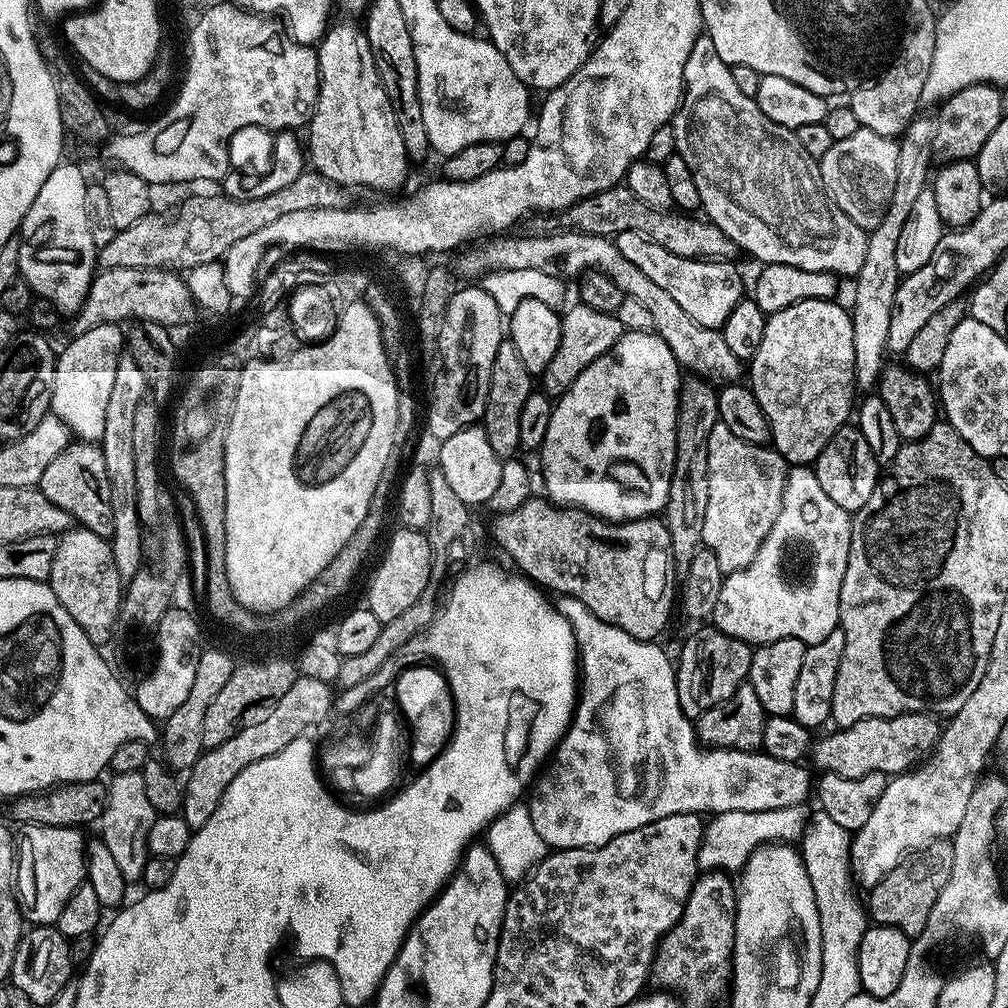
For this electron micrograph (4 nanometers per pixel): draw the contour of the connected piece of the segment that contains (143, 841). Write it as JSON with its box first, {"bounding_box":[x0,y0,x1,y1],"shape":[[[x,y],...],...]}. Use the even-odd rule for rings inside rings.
{"bounding_box":[98,772,158,882],"shape":[[[117,772],[111,777],[112,784],[107,785],[108,801],[98,821],[99,839],[102,840],[122,872],[127,882],[139,881],[144,874],[144,867],[150,855],[148,835],[150,826],[154,826],[158,813],[146,798],[146,786],[143,785],[143,774],[139,772]]]}

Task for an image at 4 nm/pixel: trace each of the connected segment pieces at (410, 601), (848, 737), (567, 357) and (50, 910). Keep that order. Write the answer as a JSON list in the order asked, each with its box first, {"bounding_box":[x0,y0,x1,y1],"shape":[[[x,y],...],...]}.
[{"bounding_box":[366,527,434,626],"shape":[[[397,527],[397,532],[388,540],[388,549],[384,552],[384,557],[380,560],[380,565],[372,572],[372,577],[368,580],[368,600],[366,607],[372,611],[374,618],[380,620],[381,625],[388,626],[391,620],[396,620],[399,616],[404,616],[420,600],[420,595],[428,588],[428,579],[434,576],[432,562],[434,553],[431,544],[428,543],[427,535],[423,531]]]},{"bounding_box":[810,712,941,780],"shape":[[[927,712],[871,716],[854,722],[854,726],[849,728],[832,730],[829,736],[822,737],[817,744],[815,741],[810,748],[810,760],[824,772],[833,772],[842,778],[855,780],[869,776],[872,772],[903,774],[935,749],[941,731],[941,721]]]},{"bounding_box":[542,302,626,398],"shape":[[[579,302],[573,304],[568,313],[565,311],[561,315],[558,350],[554,352],[554,358],[550,360],[550,366],[546,368],[542,377],[543,391],[552,398],[559,397],[565,388],[570,387],[574,378],[578,378],[578,374],[582,374],[582,370],[586,370],[590,362],[610,352],[626,332],[615,314],[599,312]]]},{"bounding_box":[16,824,86,926],"shape":[[[26,824],[19,831],[16,895],[23,919],[32,926],[55,925],[62,906],[70,902],[70,894],[85,883],[86,836],[80,828],[51,828],[41,824]]]}]

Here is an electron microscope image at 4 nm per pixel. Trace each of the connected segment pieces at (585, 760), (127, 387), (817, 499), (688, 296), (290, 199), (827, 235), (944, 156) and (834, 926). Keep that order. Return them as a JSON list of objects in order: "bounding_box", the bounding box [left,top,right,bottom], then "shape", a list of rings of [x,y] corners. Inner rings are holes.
[{"bounding_box":[526,596,808,849],"shape":[[[560,596],[558,602],[558,611],[571,622],[576,633],[578,699],[572,724],[552,752],[550,763],[535,781],[532,797],[530,792],[526,803],[528,820],[549,849],[599,848],[610,842],[614,834],[640,828],[648,821],[673,811],[677,807],[676,800],[680,799],[688,803],[685,804],[687,811],[697,814],[730,810],[761,812],[795,808],[805,803],[808,780],[804,777],[803,763],[782,762],[778,758],[770,758],[762,750],[739,752],[733,748],[710,748],[698,743],[693,721],[680,709],[673,661],[668,661],[659,643],[639,640],[618,626],[598,619],[573,596]],[[600,732],[608,732],[608,756],[614,763],[620,764],[616,772],[620,775],[620,792],[624,797],[613,806],[612,812],[608,812],[607,806],[600,801],[604,792],[604,784],[600,781]],[[636,787],[640,787],[640,792],[628,796]]]},{"bounding_box":[98,354,146,582],"shape":[[[127,354],[121,355],[118,362],[118,370],[114,374],[114,386],[110,389],[110,402],[106,402],[106,430],[98,441],[102,450],[102,458],[106,458],[106,478],[110,482],[110,498],[112,499],[112,535],[110,543],[114,554],[114,566],[118,568],[121,581],[127,582],[132,579],[142,568],[142,556],[140,551],[144,544],[140,541],[140,515],[136,509],[136,479],[134,478],[134,414],[140,404],[145,403],[146,381],[138,362]]]},{"bounding_box":[711,467,852,646],"shape":[[[793,467],[778,518],[758,546],[754,562],[723,577],[711,623],[749,646],[782,638],[800,640],[805,646],[822,642],[837,631],[840,622],[840,587],[851,541],[852,516],[822,490],[811,467]]]},{"bounding_box":[614,231,746,329],"shape":[[[624,231],[614,241],[626,259],[638,266],[655,285],[666,290],[702,326],[723,329],[726,318],[730,318],[730,310],[734,310],[734,306],[745,295],[746,284],[744,288],[736,273],[735,263],[682,258],[678,254],[670,254],[670,250],[662,250],[662,246],[636,231]]]},{"bounding_box":[98,170,350,270],"shape":[[[305,170],[294,182],[269,194],[264,198],[249,201],[236,201],[223,194],[217,196],[192,196],[180,208],[180,213],[172,221],[163,220],[157,214],[149,214],[134,222],[134,226],[113,231],[110,242],[98,249],[98,264],[101,269],[106,268],[158,268],[161,270],[187,270],[194,266],[202,266],[206,262],[217,262],[224,253],[234,246],[246,234],[254,234],[254,230],[262,230],[262,226],[270,226],[282,218],[282,214],[290,214],[297,210],[322,210],[323,208],[347,208],[350,200],[349,193],[339,184],[328,180],[320,172]]]},{"bounding_box":[670,38,868,278],"shape":[[[702,38],[690,50],[690,58],[686,58],[686,70],[684,71],[684,95],[680,102],[680,107],[676,109],[675,116],[670,121],[670,127],[676,139],[676,152],[690,166],[694,186],[698,186],[698,194],[702,205],[702,212],[707,219],[711,220],[724,231],[741,253],[749,252],[752,256],[760,259],[761,265],[781,264],[782,266],[798,266],[802,270],[818,270],[819,272],[833,272],[838,278],[855,278],[862,270],[862,262],[866,262],[866,248],[868,246],[868,232],[858,227],[855,222],[837,204],[828,197],[828,191],[824,188],[824,183],[820,177],[820,166],[817,161],[802,150],[802,145],[798,143],[795,131],[791,128],[778,126],[778,122],[770,122],[766,114],[757,106],[755,99],[745,96],[738,90],[737,83],[734,82],[733,69],[722,58],[718,58],[718,50],[714,50],[711,40]]]},{"bounding_box":[933,84,1004,162],"shape":[[[975,84],[956,92],[939,107],[940,116],[935,119],[933,157],[940,162],[954,160],[972,160],[986,146],[986,138],[994,134],[1000,125],[1004,112],[1004,100],[1000,97],[1001,89],[994,84]]]},{"bounding_box":[798,810,870,968],"shape":[[[822,810],[807,817],[803,825],[804,837],[798,843],[798,851],[806,866],[810,886],[814,886],[814,898],[820,915],[822,934],[822,968],[828,968],[828,960],[836,960],[840,952],[852,952],[852,968],[858,968],[858,950],[864,933],[870,927],[865,905],[852,889],[852,860],[854,861],[854,836],[841,821],[830,818]]]}]

